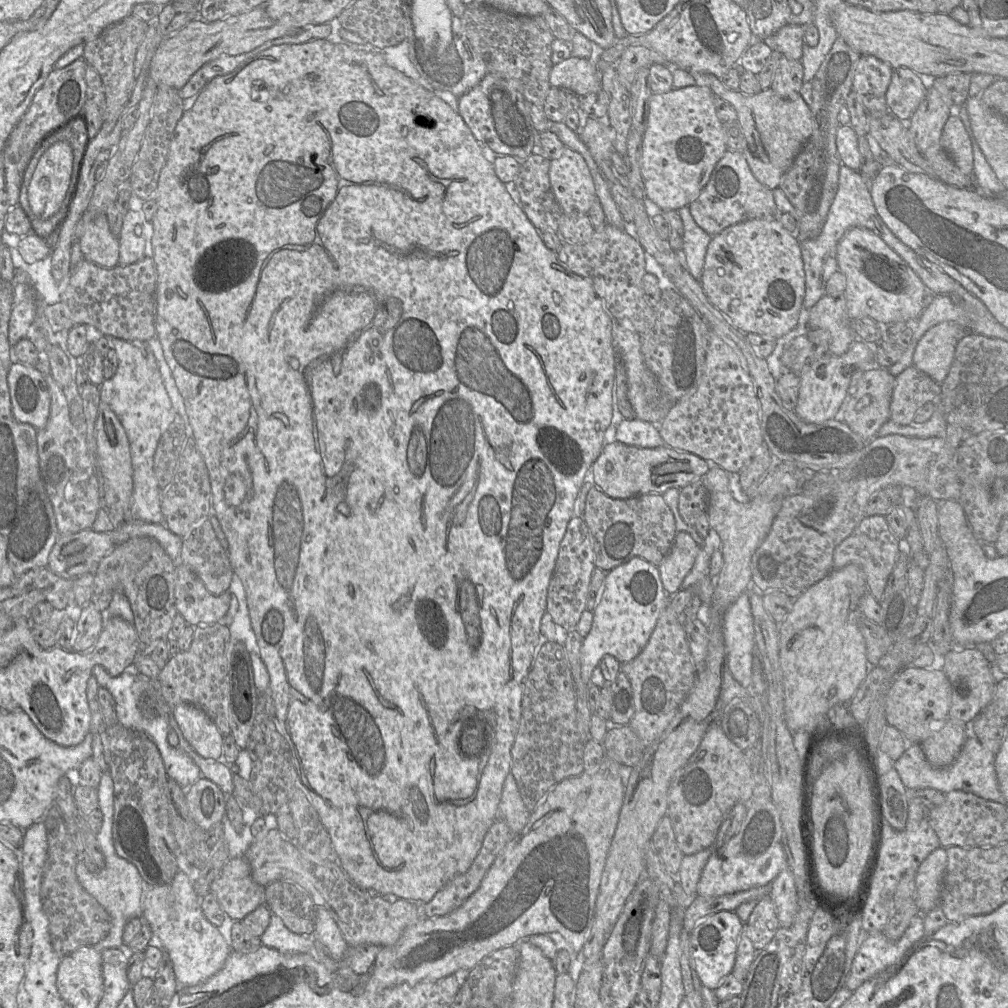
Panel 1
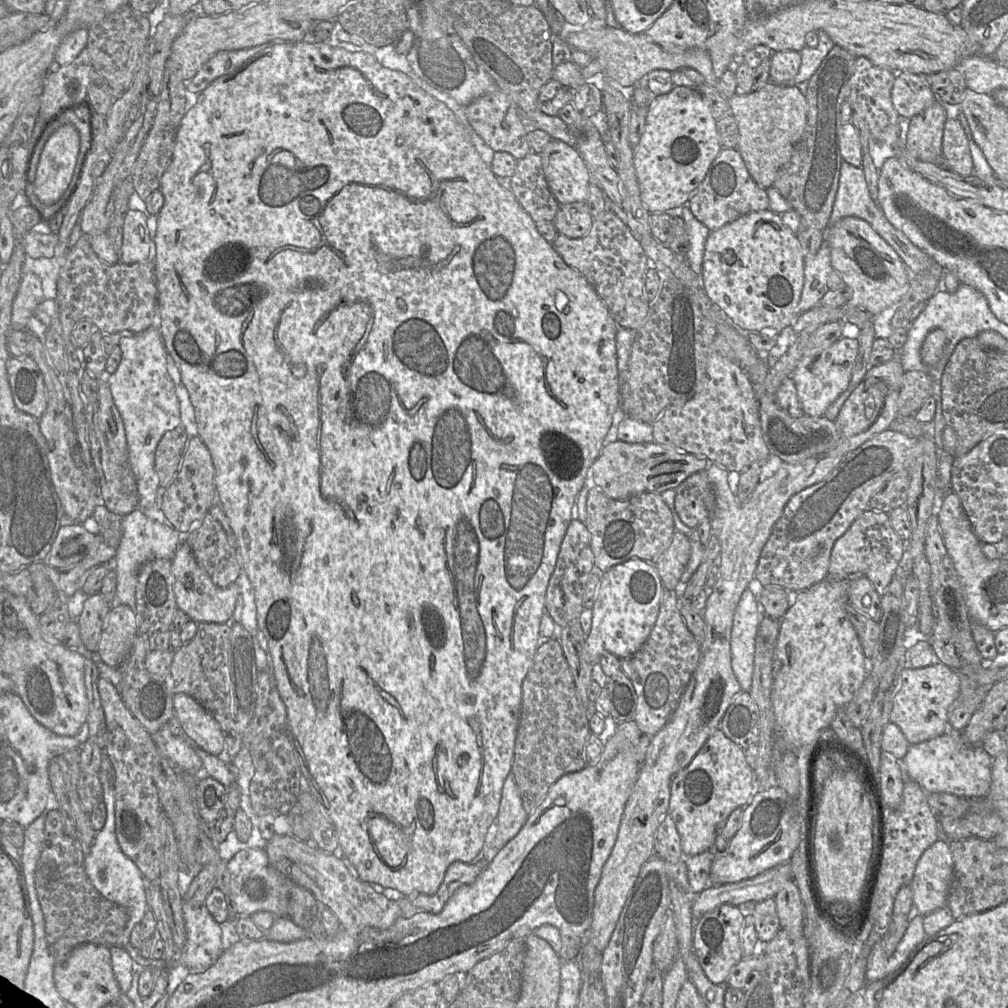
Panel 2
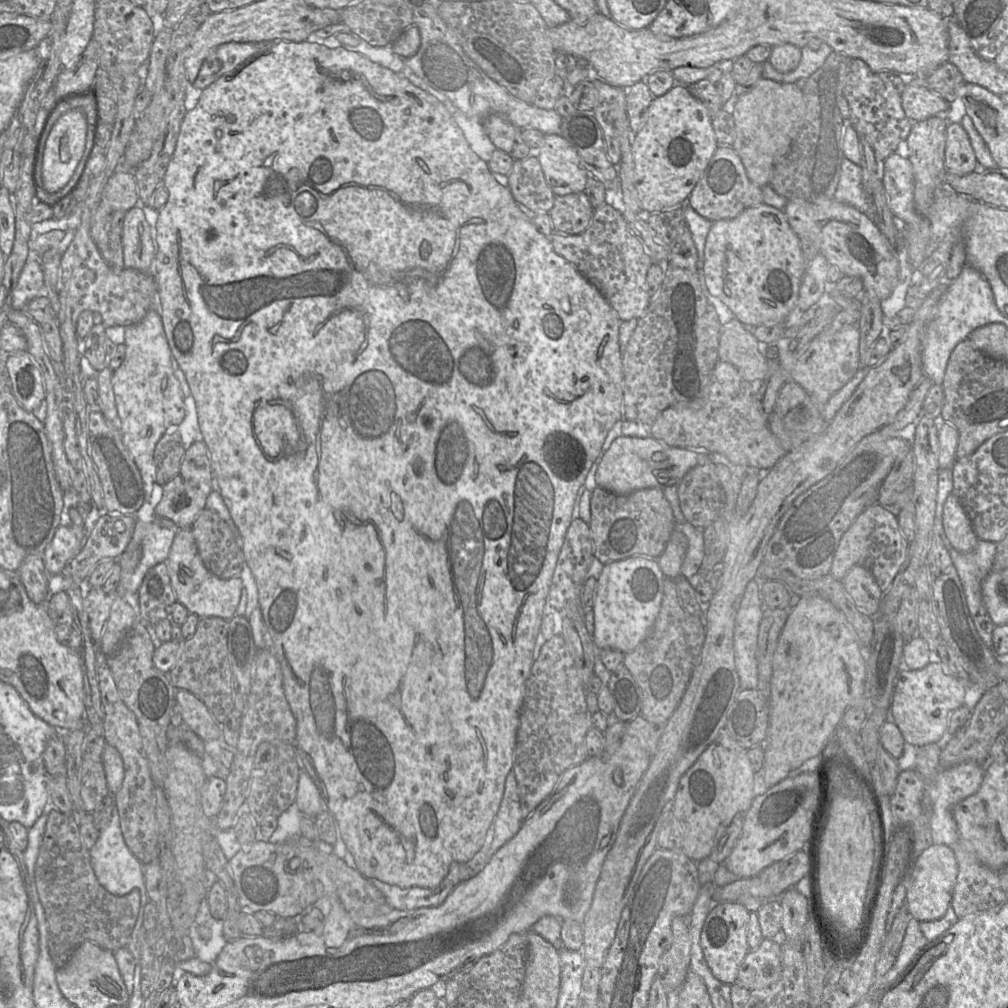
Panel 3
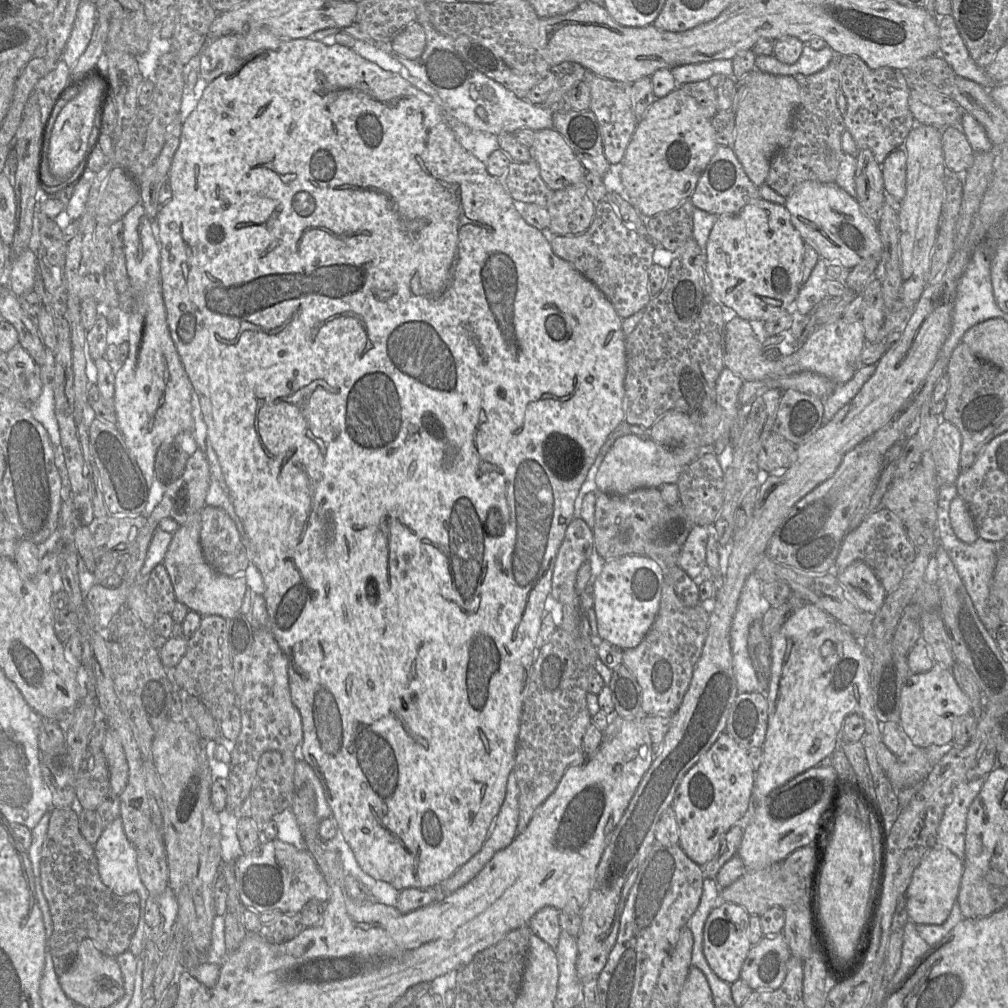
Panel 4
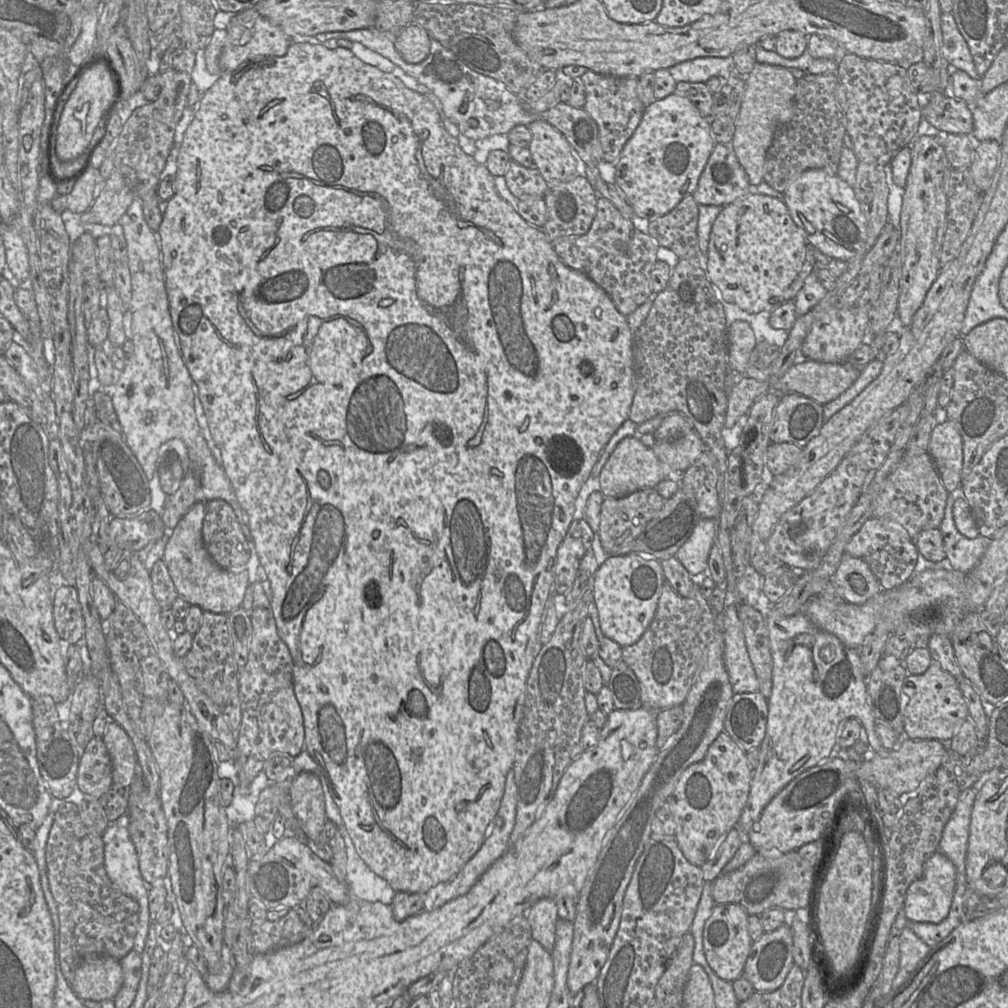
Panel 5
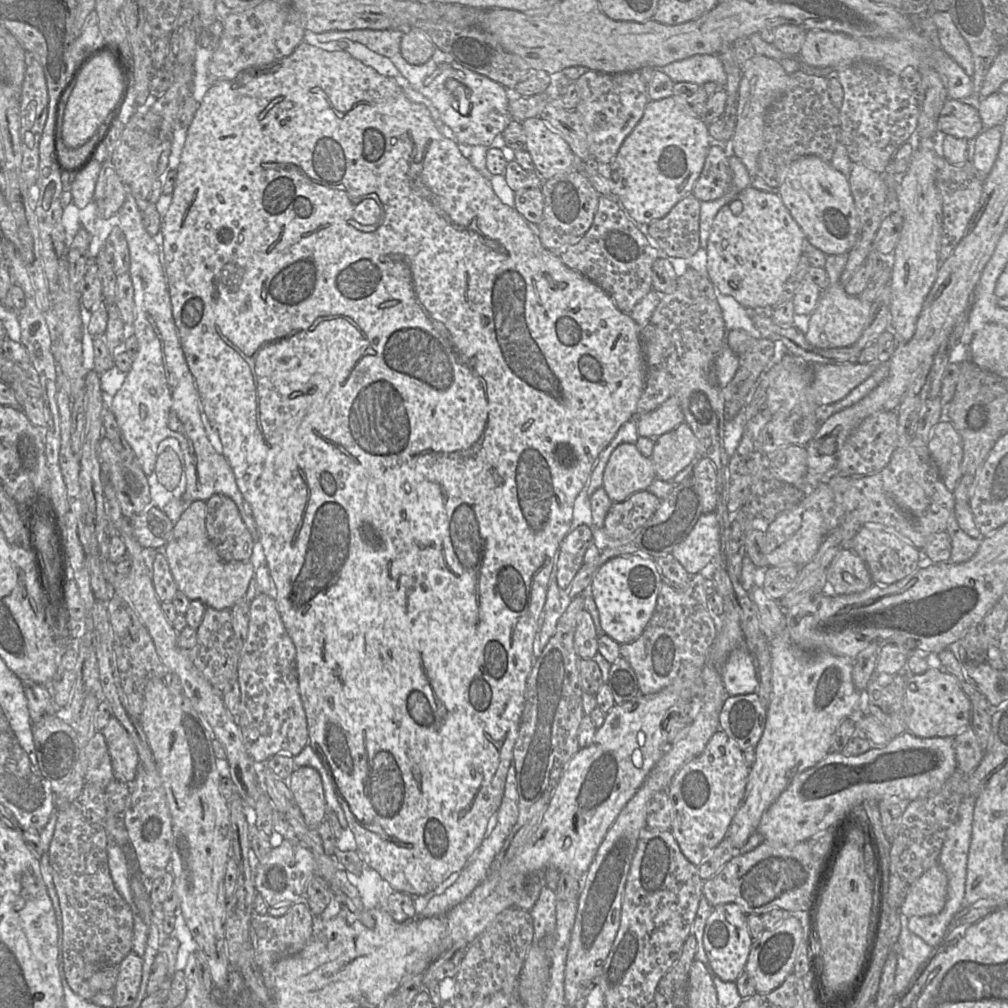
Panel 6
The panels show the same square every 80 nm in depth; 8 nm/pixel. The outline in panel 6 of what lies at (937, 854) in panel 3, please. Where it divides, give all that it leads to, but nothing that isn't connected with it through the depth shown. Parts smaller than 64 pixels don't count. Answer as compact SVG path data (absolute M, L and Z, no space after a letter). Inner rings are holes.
M937 862L910 886L900 913L908 918L939 914L947 901L947 892L947 876Z

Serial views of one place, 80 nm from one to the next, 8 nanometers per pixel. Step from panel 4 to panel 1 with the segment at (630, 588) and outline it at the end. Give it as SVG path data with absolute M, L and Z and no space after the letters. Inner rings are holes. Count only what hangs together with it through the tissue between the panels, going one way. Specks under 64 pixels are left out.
M634 557L607 572L599 600L592 612L592 627L581 645L582 681L592 684L592 672L605 655L613 656L621 664L636 658L648 643L669 599L662 586L658 566L643 558Z

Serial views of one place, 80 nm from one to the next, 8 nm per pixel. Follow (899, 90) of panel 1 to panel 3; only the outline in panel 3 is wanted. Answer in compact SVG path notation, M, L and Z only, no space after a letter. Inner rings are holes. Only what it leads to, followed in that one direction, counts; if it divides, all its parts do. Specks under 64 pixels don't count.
M915 77L906 80L901 93L901 104L906 116L912 122L937 115L945 116L951 107L944 98L923 86Z

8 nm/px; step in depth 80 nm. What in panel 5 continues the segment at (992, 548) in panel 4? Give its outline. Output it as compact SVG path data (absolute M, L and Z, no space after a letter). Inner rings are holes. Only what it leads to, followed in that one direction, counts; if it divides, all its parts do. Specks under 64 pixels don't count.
M959 492L948 493L944 517L938 529L943 536L946 564L952 570L968 573L979 563L991 539L980 535L968 539L957 530L953 519L953 504L958 496Z

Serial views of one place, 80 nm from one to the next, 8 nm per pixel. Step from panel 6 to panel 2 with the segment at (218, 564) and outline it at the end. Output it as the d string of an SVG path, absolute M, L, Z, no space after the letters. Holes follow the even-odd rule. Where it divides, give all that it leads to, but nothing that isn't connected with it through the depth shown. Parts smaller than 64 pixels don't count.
M183 541L177 548L172 562L172 573L175 578L174 595L178 609L197 623L226 623L233 615L239 588L234 582L227 587L216 586L209 574L196 562L190 546Z

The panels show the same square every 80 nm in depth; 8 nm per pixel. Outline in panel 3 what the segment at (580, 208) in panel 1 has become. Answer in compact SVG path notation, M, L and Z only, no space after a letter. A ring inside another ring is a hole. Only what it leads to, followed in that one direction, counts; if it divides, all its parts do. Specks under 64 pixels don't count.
M546 134L542 146L535 153L542 167L546 183L555 196L582 192L588 177L574 148L561 135Z

